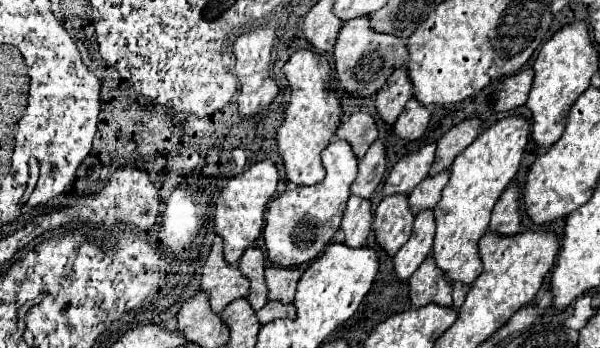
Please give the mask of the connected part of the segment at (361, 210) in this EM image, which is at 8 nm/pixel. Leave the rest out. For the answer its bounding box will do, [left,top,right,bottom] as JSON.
[341,196,371,248]

